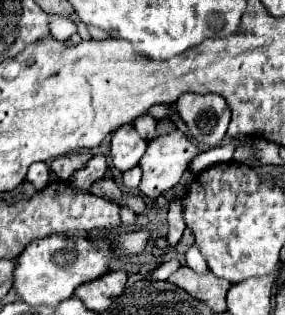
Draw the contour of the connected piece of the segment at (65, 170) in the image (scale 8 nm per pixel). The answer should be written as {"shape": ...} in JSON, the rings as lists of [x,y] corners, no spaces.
{"shape":[[[71,153],[67,157],[57,157],[55,161],[51,161],[51,171],[61,179],[61,181],[69,181],[71,175],[81,169],[87,161],[91,159],[91,153]]]}

